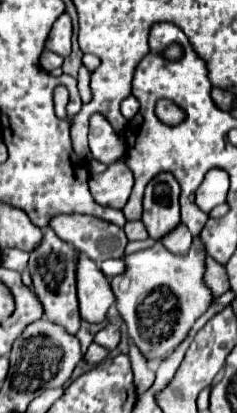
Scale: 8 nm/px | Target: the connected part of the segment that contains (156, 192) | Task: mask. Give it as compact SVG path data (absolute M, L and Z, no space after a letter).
M157 173L145 187L143 223L155 241L179 225L179 195L181 187L173 173Z

